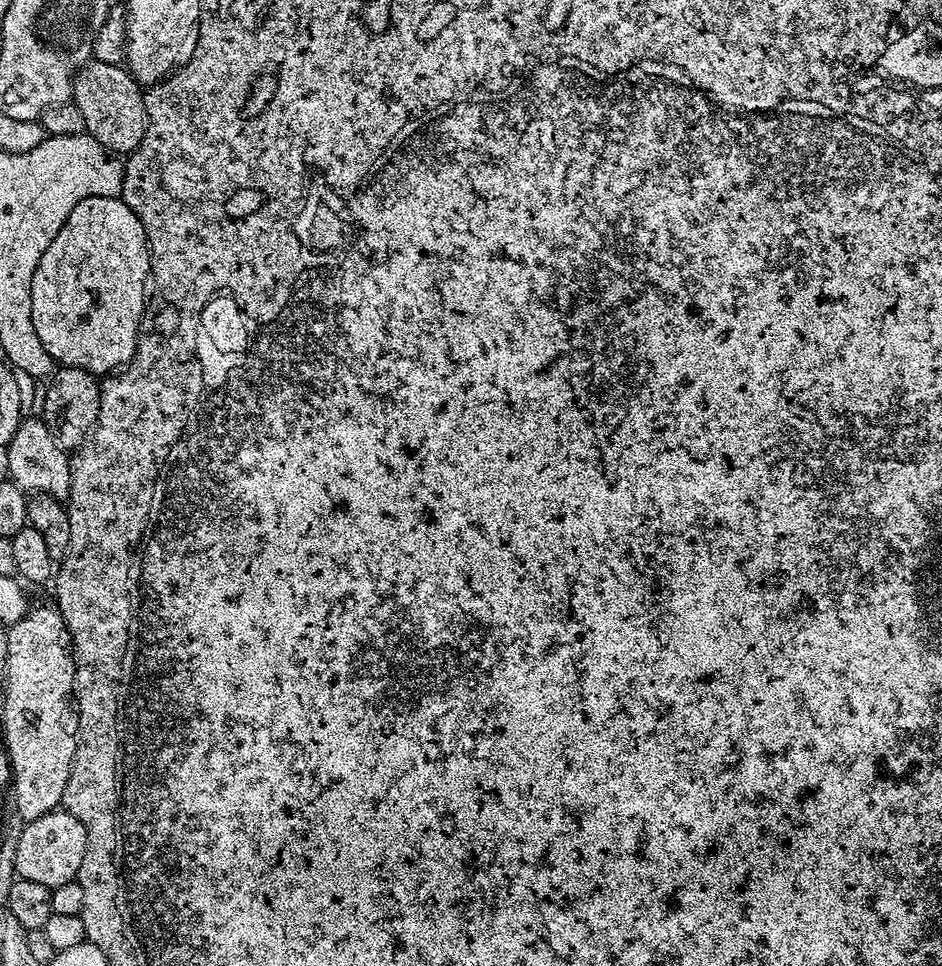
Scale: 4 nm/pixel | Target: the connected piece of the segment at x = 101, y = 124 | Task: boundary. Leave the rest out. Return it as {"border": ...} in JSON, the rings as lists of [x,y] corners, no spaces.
{"border":[[[93,59],[76,73],[72,82],[71,103],[82,110],[84,132],[113,154],[133,152],[144,141],[148,115],[144,109],[144,92],[127,67]]]}

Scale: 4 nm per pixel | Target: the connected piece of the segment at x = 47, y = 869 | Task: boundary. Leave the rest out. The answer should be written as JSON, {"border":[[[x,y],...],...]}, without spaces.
{"border":[[[57,810],[47,812],[42,818],[29,820],[23,827],[19,829],[14,853],[15,875],[19,879],[42,882],[42,886],[53,889],[79,877],[82,858],[86,858],[86,830],[78,818],[69,812]]]}

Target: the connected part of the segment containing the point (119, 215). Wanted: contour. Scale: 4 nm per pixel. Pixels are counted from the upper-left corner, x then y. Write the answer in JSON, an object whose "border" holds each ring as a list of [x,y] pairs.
{"border":[[[91,196],[78,202],[78,206],[74,206],[74,210],[70,210],[70,218],[66,218],[62,230],[58,230],[58,238],[54,238],[54,242],[50,242],[50,246],[46,246],[46,254],[42,254],[42,258],[38,262],[38,270],[34,270],[34,278],[30,286],[30,318],[34,318],[34,334],[38,334],[42,346],[46,346],[46,354],[50,354],[57,365],[65,368],[81,368],[87,372],[93,372],[98,378],[107,377],[109,374],[123,369],[136,352],[136,335],[140,329],[140,315],[144,313],[146,281],[149,276],[148,239],[144,233],[142,222],[134,214],[134,210],[130,210],[130,206],[126,206],[123,199],[115,196]]]}

